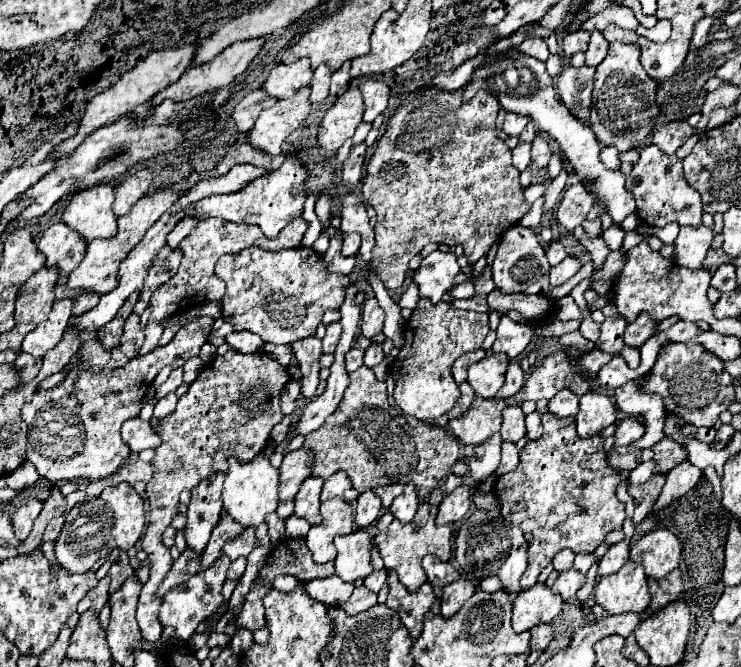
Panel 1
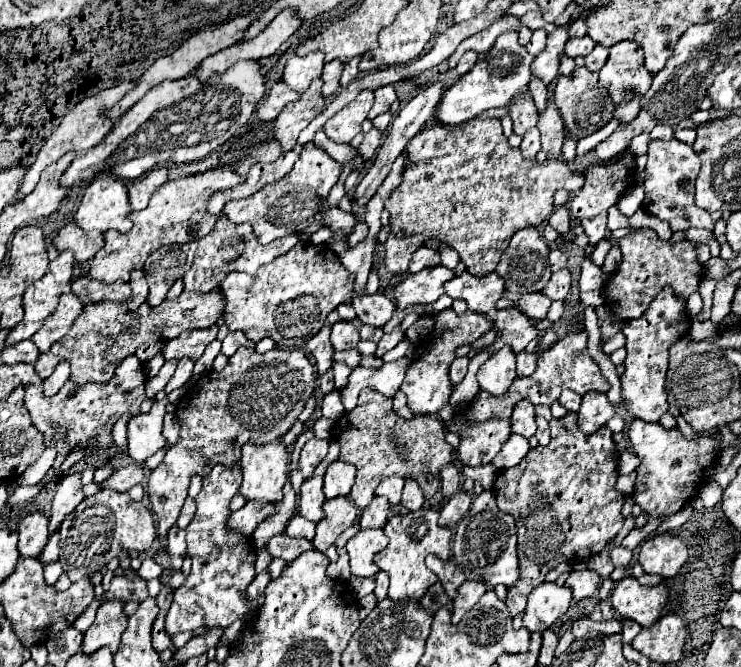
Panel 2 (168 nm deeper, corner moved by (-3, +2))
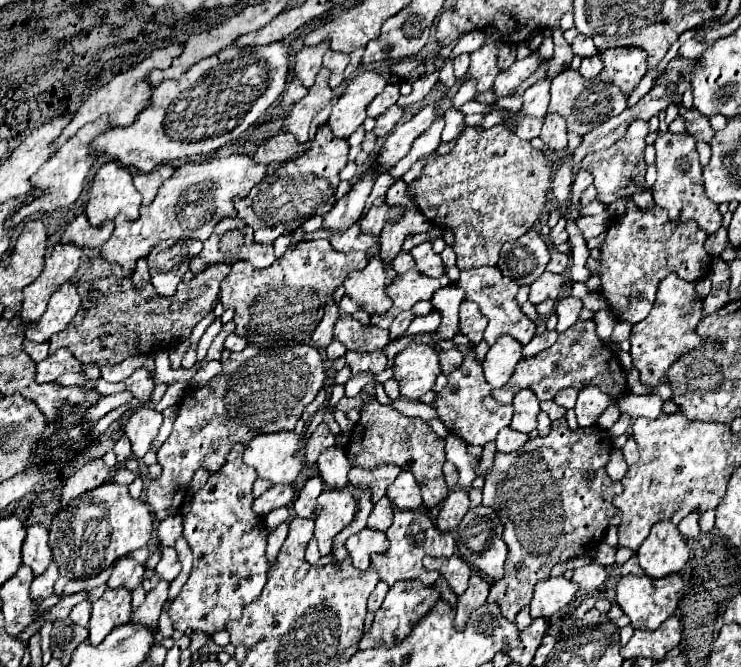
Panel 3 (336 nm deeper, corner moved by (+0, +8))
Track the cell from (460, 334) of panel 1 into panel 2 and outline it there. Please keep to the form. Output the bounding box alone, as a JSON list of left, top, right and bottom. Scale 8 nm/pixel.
[401,309,493,415]

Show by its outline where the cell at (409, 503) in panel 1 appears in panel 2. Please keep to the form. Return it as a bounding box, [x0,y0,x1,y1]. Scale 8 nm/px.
[401,479,425,511]

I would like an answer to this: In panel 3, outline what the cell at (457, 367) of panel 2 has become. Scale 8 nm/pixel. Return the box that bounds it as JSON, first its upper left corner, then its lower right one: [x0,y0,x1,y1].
[438,347,464,375]

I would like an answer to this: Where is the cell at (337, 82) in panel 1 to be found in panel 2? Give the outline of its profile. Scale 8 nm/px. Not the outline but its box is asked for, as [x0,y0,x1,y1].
[341,57,361,89]

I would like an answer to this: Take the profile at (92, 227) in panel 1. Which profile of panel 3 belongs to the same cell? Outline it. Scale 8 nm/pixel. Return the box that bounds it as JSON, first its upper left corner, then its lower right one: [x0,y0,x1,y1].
[84,161,142,225]

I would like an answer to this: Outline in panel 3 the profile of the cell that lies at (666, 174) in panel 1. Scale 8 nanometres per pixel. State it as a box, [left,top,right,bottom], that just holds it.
[650,131,722,233]

